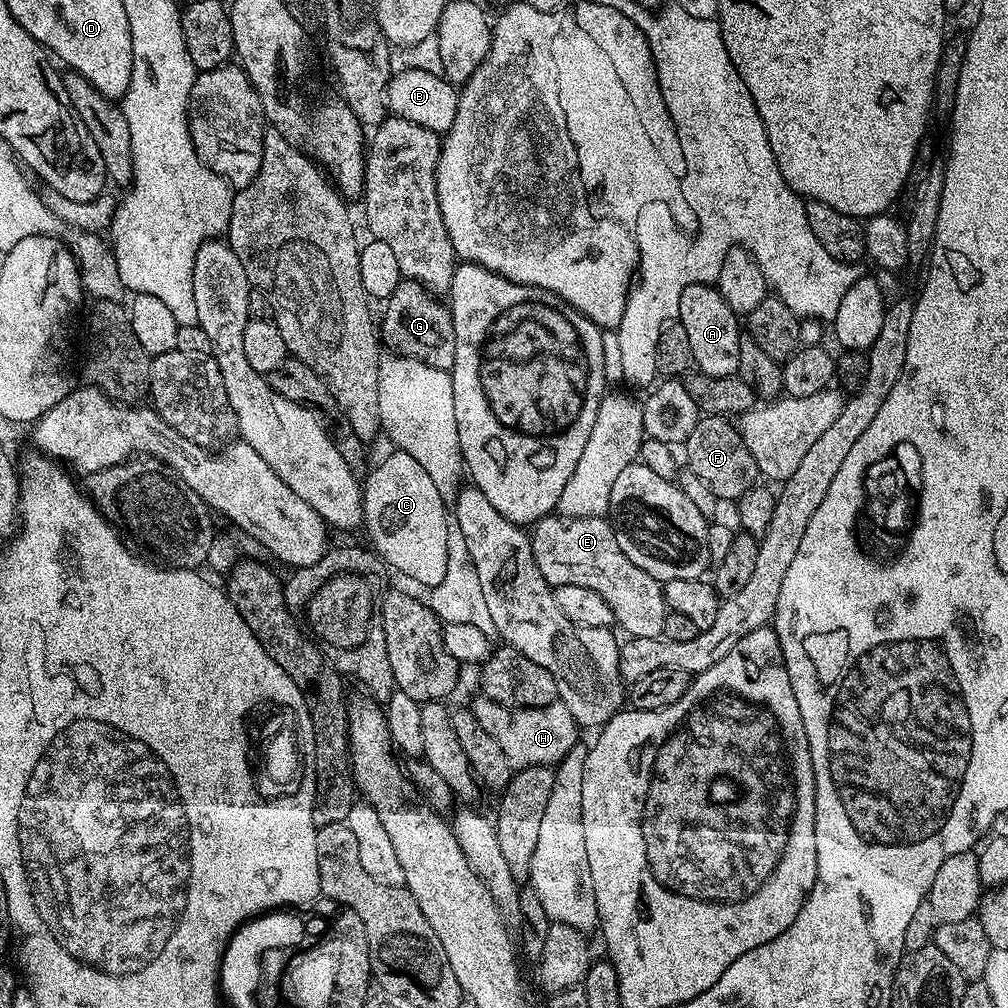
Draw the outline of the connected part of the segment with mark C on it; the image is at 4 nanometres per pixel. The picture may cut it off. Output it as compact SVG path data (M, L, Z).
M392 450L392 453L369 471L362 484L362 495L364 498L364 522L363 531L368 531L368 536L372 539L371 547L377 556L384 561L385 565L393 573L401 572L408 580L413 580L416 584L425 584L425 589L431 590L442 582L446 575L446 534L450 523L450 508L438 494L438 486L434 486L434 481L430 479L430 474L426 474L420 463L415 458L410 458L410 454L399 450Z

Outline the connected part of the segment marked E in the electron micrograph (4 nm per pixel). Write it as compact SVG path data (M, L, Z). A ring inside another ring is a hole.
M553 514L531 525L532 553L542 578L550 586L586 586L606 598L613 621L628 631L629 637L654 638L664 634L664 586L646 570L634 566L616 541L611 523L605 517L570 518Z

